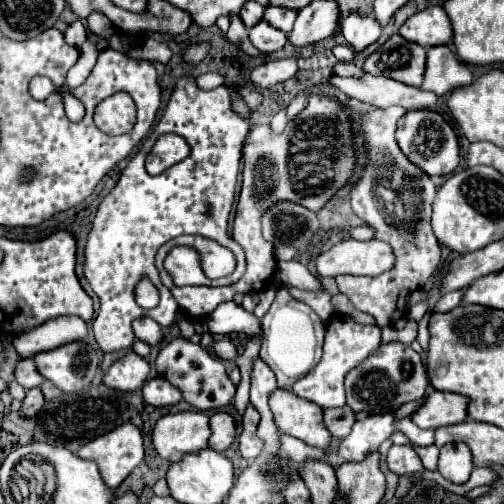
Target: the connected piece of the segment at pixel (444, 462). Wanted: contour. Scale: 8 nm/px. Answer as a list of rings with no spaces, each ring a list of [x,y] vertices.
[[[446,443],[440,449],[438,471],[452,483],[466,483],[472,471],[472,453],[466,443]]]

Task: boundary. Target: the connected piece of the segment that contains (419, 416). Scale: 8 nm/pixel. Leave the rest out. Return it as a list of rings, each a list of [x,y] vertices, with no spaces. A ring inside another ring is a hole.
[[[430,391],[426,403],[412,415],[412,421],[420,429],[456,425],[464,423],[466,419],[468,419],[468,397],[444,391]]]

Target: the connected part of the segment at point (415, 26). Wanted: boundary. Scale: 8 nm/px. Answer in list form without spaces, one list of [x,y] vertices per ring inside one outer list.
[[[442,5],[428,7],[412,15],[402,27],[400,35],[408,41],[420,43],[422,47],[448,45],[452,39],[452,23]]]

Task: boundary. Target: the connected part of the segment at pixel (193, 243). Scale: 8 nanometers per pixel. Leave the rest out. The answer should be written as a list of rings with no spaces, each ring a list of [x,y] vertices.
[[[182,235],[182,237],[176,237],[168,243],[164,243],[158,250],[155,257],[155,266],[157,267],[160,278],[165,286],[167,286],[167,271],[163,268],[164,259],[168,255],[168,251],[172,247],[178,247],[178,245],[186,245],[186,247],[194,247],[200,255],[200,265],[206,273],[208,279],[218,279],[218,277],[226,277],[234,271],[236,267],[236,259],[232,255],[230,249],[218,245],[216,241],[212,239],[206,239],[206,237],[200,237],[200,235]]]

